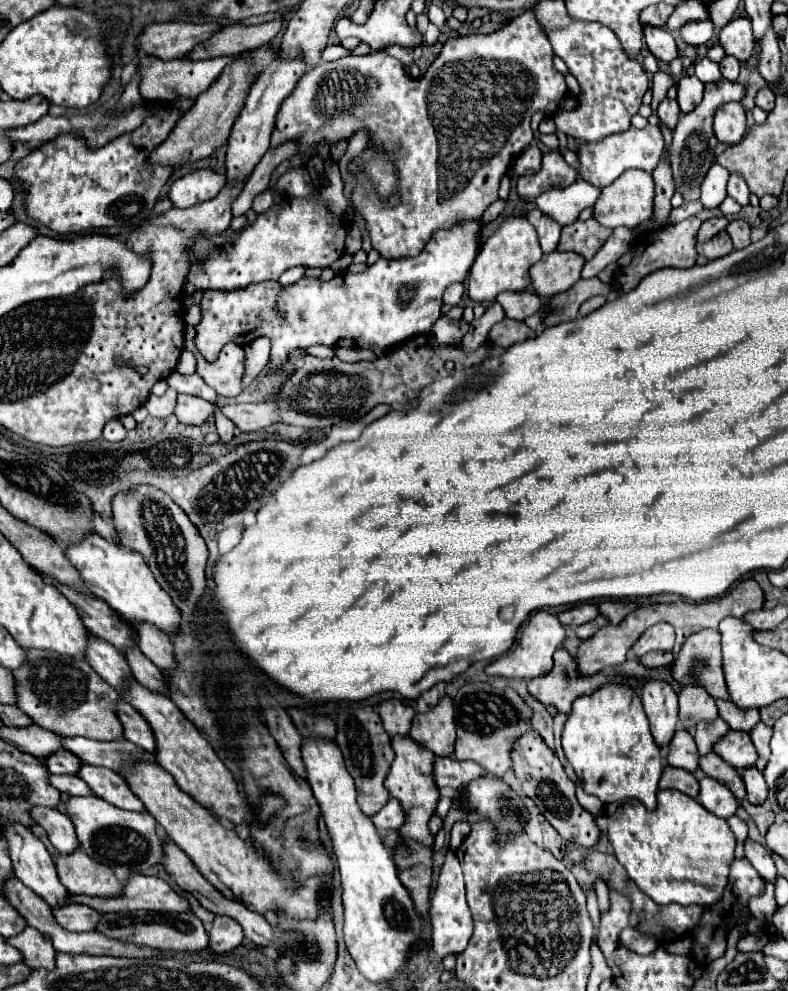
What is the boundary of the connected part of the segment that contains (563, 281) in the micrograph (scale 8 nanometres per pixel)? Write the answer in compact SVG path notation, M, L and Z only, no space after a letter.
M551 252L531 266L533 288L541 298L551 298L559 292L569 290L579 278L585 258L575 252Z

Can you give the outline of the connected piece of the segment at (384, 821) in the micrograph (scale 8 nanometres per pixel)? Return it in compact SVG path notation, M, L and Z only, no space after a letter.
M389 798L387 804L371 818L379 832L385 832L387 828L401 828L405 824L403 808L399 806L397 798Z

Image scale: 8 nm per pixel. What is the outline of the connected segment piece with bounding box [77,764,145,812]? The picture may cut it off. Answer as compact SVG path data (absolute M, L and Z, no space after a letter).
M85 764L81 766L81 772L77 776L87 780L95 796L105 798L113 806L133 812L145 812L143 802L137 798L137 794L131 790L131 786L125 782L125 778L119 772Z

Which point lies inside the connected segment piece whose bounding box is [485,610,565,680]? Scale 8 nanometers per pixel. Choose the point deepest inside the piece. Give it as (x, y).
(532, 654)

